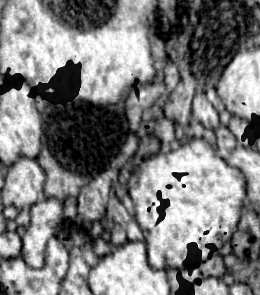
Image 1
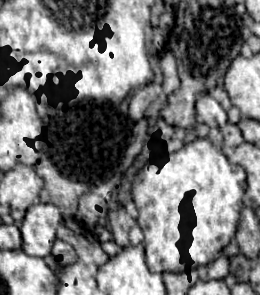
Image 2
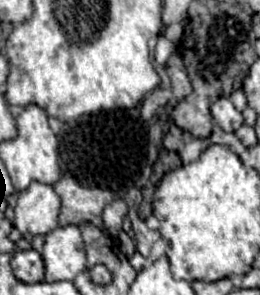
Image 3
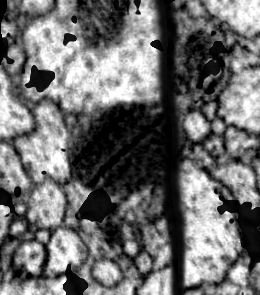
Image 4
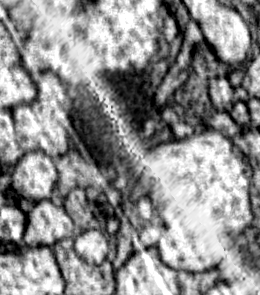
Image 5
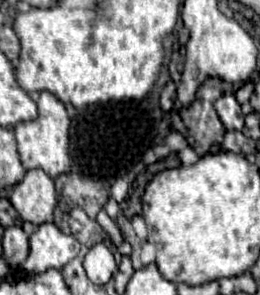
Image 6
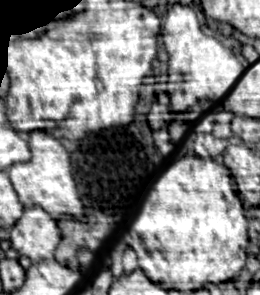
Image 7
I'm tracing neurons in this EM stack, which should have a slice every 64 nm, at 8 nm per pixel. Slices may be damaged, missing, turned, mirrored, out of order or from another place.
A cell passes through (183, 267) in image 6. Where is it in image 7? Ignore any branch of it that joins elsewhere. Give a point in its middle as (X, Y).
(189, 226)

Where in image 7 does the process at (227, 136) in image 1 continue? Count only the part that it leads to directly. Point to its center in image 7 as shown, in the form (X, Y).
(222, 123)

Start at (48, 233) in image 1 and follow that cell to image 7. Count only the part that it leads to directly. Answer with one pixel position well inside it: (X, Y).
(51, 282)

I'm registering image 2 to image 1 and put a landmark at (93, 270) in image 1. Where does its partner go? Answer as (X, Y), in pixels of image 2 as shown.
(99, 265)

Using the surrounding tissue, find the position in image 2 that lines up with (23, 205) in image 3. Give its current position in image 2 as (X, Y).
(7, 185)

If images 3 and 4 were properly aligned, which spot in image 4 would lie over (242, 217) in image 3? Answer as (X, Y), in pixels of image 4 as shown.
(213, 227)

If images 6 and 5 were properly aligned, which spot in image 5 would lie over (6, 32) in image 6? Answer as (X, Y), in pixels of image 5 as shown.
(21, 10)

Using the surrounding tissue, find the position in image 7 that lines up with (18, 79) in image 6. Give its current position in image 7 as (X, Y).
(6, 116)

